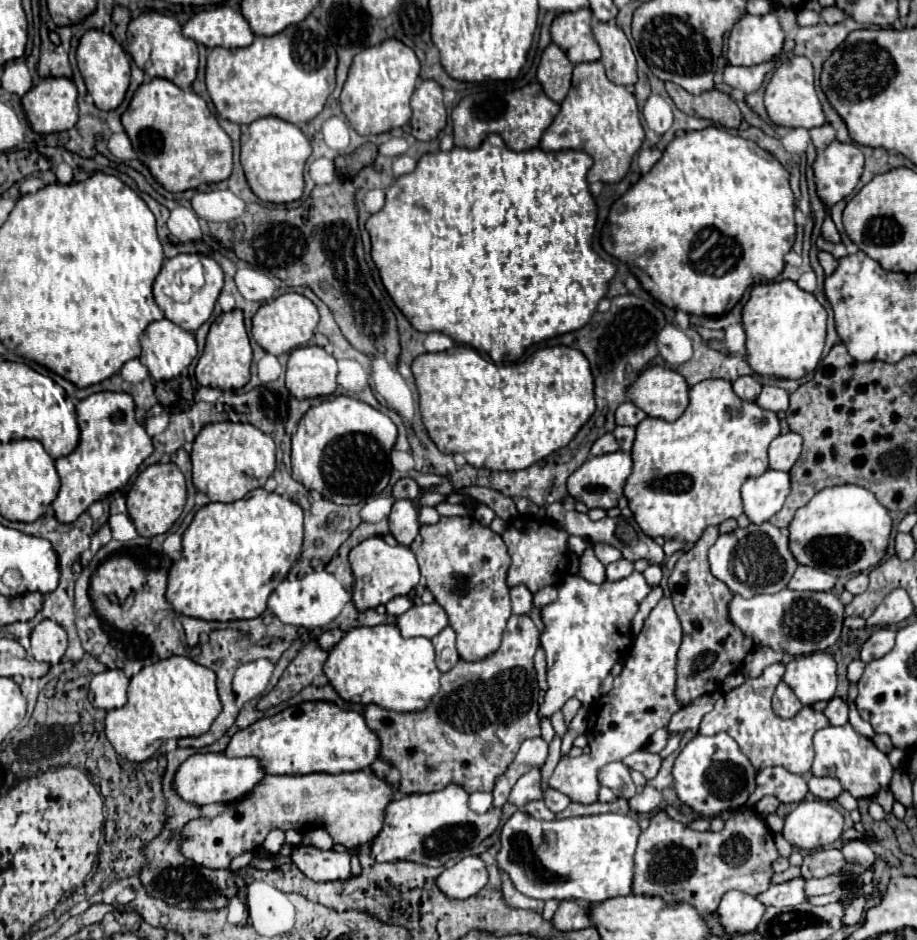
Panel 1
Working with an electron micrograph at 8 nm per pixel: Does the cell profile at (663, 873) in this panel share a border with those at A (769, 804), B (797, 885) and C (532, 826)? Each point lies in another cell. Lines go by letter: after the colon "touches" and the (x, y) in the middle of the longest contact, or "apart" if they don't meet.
A: touches (757, 813)
B: touches (765, 890)
C: touches (633, 862)

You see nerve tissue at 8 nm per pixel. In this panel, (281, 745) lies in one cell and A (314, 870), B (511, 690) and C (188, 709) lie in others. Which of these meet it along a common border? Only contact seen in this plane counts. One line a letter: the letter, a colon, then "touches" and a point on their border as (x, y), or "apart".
A: apart
B: touches (373, 732)
C: apart

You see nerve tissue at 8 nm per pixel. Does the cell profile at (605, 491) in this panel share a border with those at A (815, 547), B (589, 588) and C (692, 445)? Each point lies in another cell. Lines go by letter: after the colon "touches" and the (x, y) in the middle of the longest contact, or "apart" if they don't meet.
A: apart
B: apart
C: touches (629, 473)

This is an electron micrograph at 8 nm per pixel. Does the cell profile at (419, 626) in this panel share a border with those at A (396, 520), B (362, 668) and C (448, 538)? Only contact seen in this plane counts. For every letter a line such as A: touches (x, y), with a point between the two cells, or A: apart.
A: apart
B: touches (411, 637)
C: touches (443, 610)

